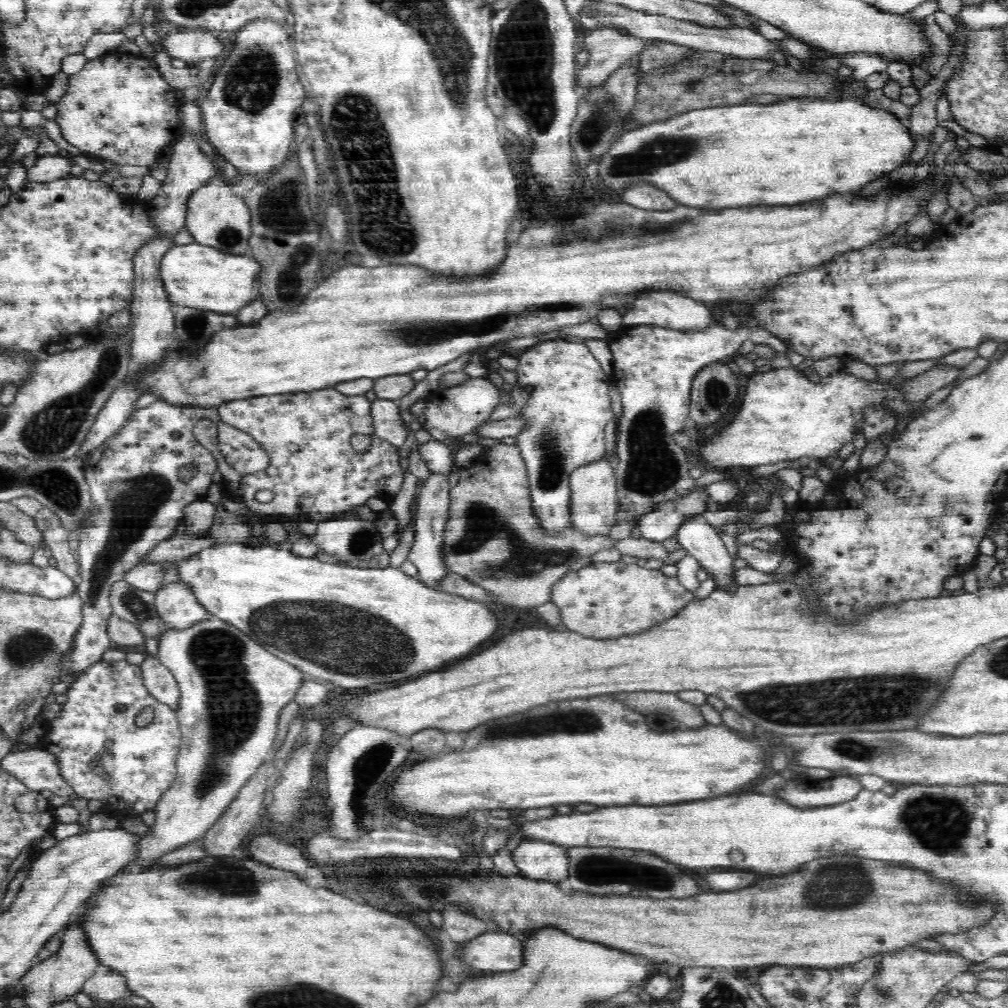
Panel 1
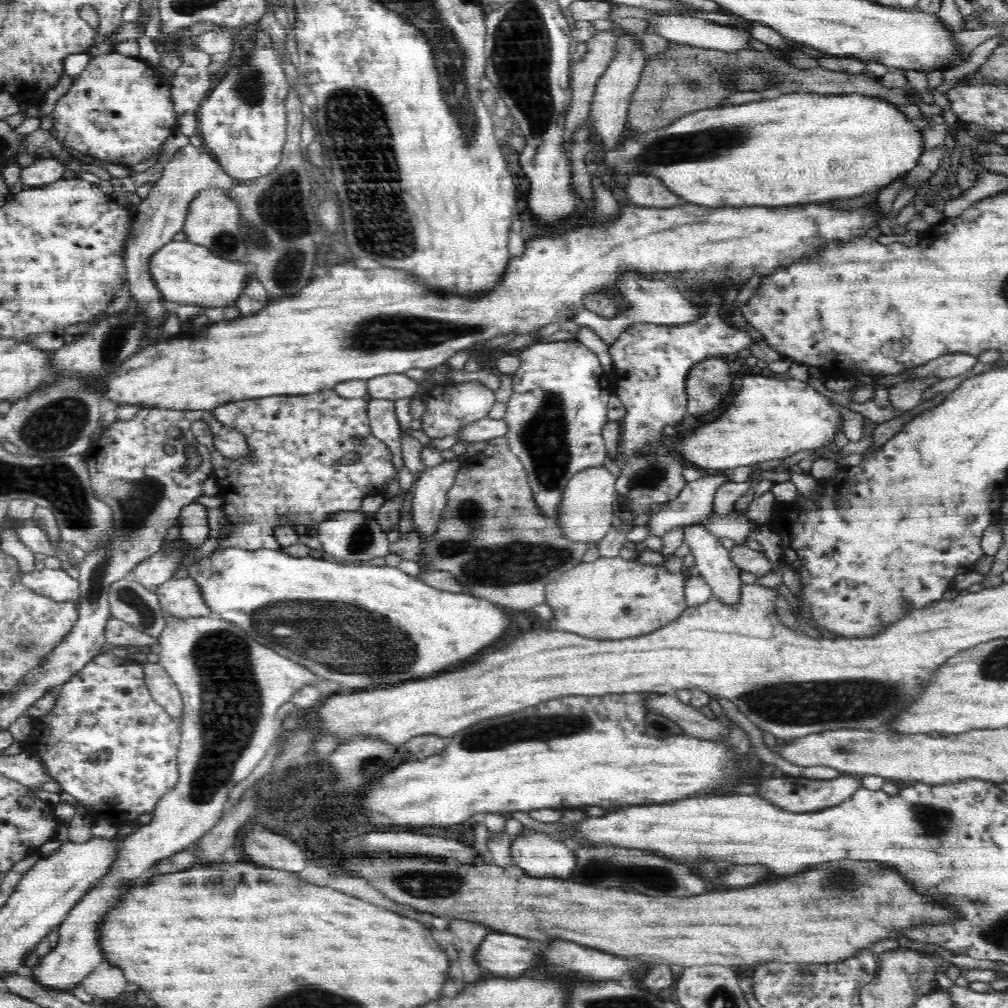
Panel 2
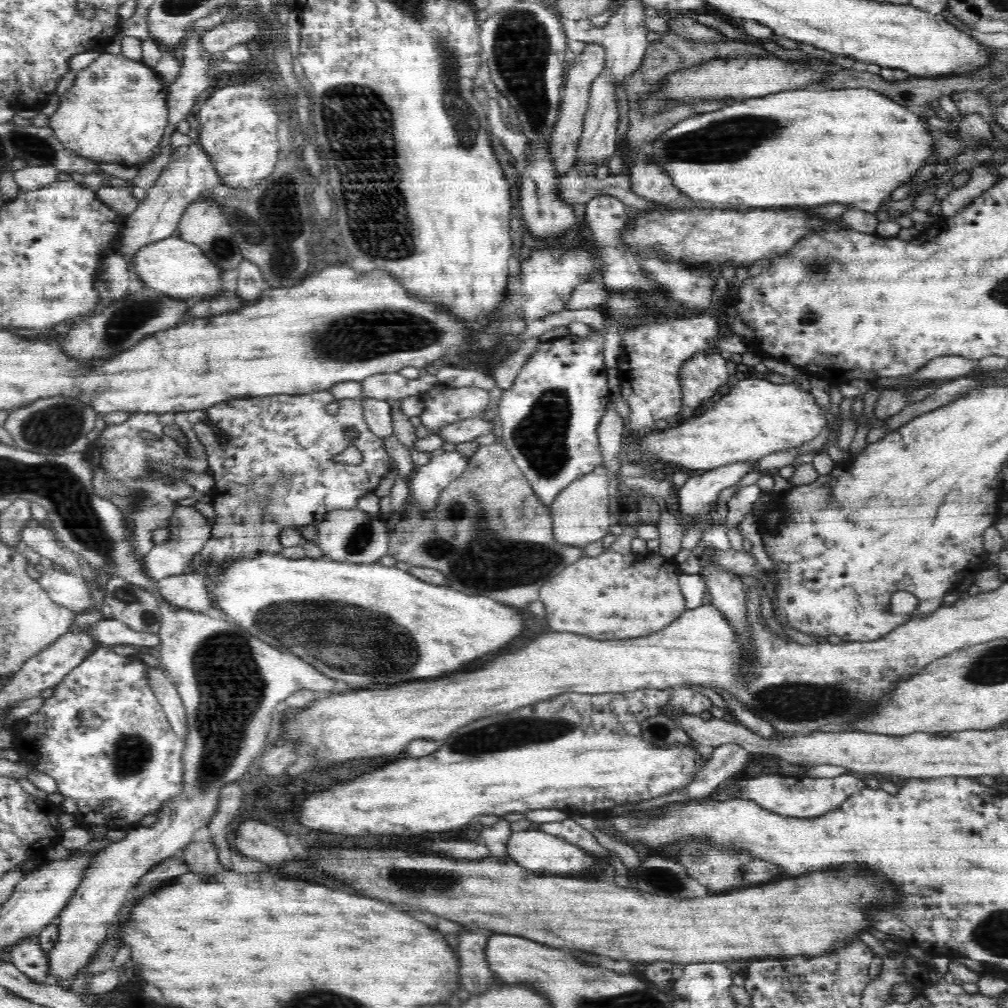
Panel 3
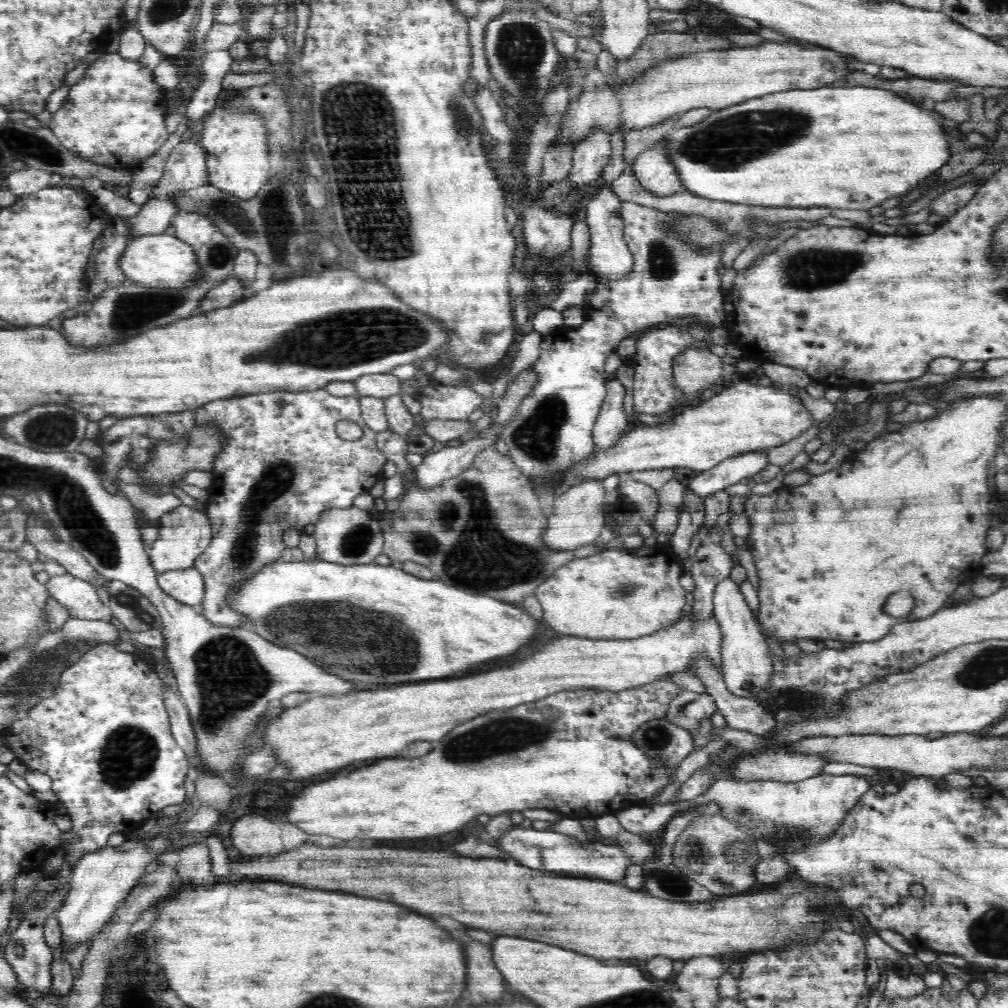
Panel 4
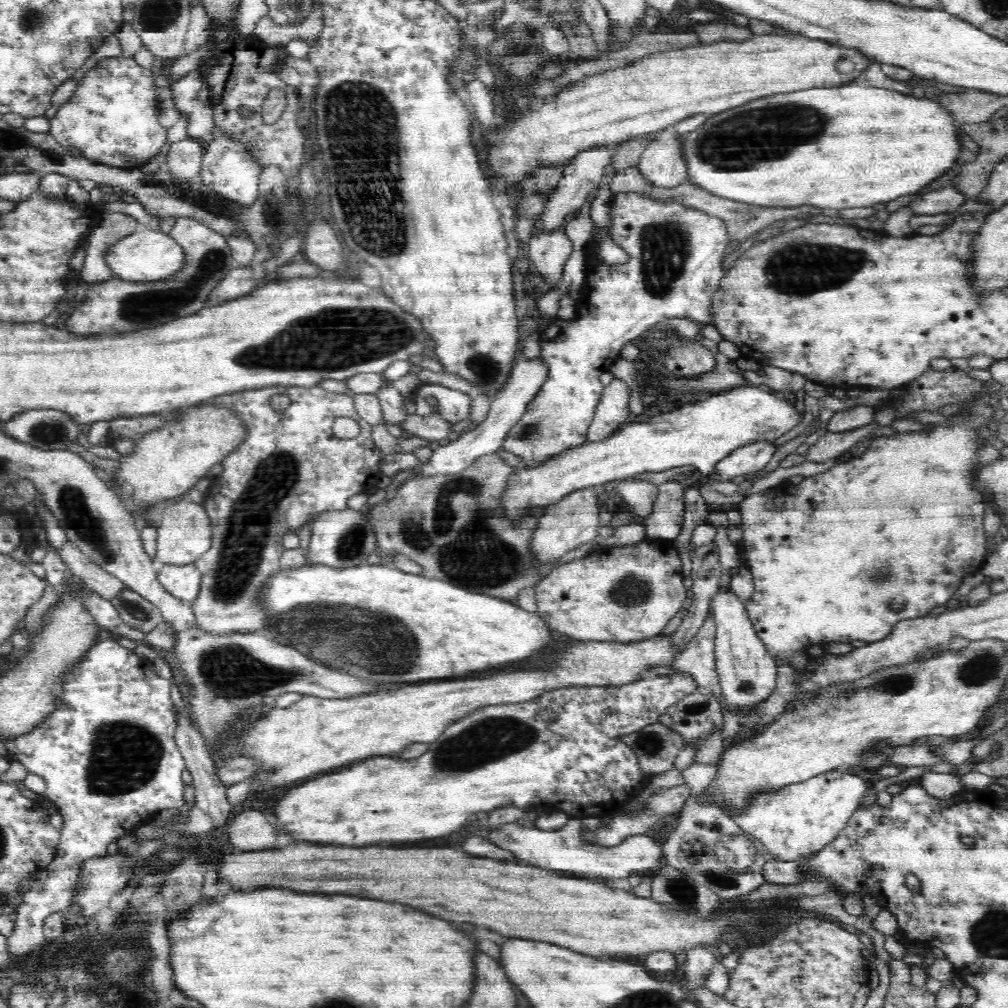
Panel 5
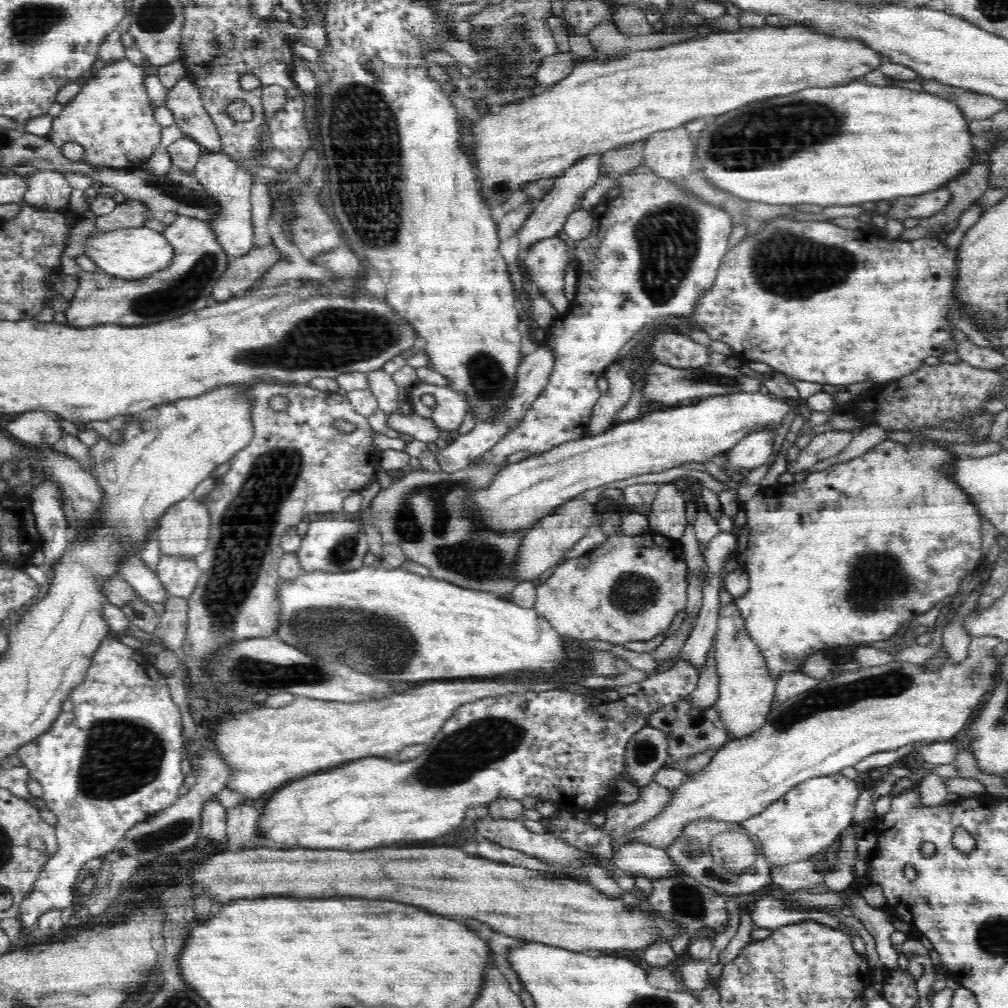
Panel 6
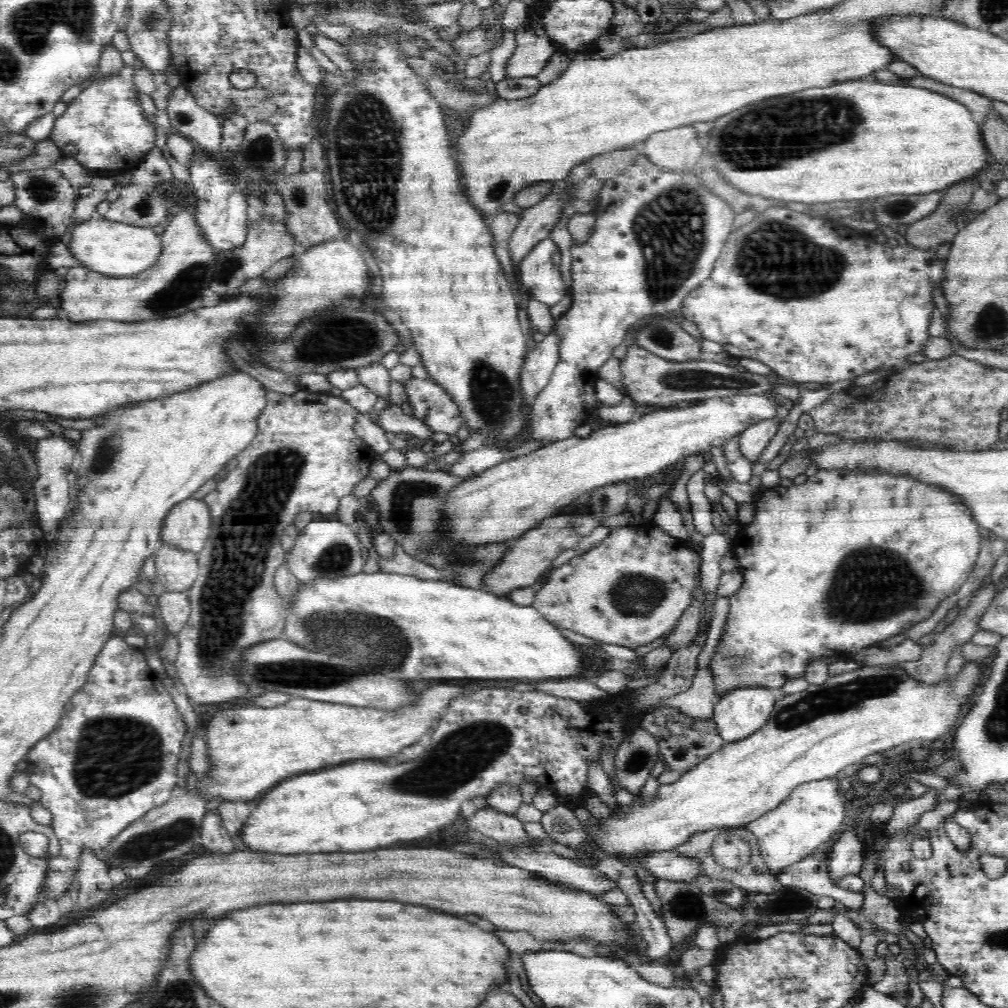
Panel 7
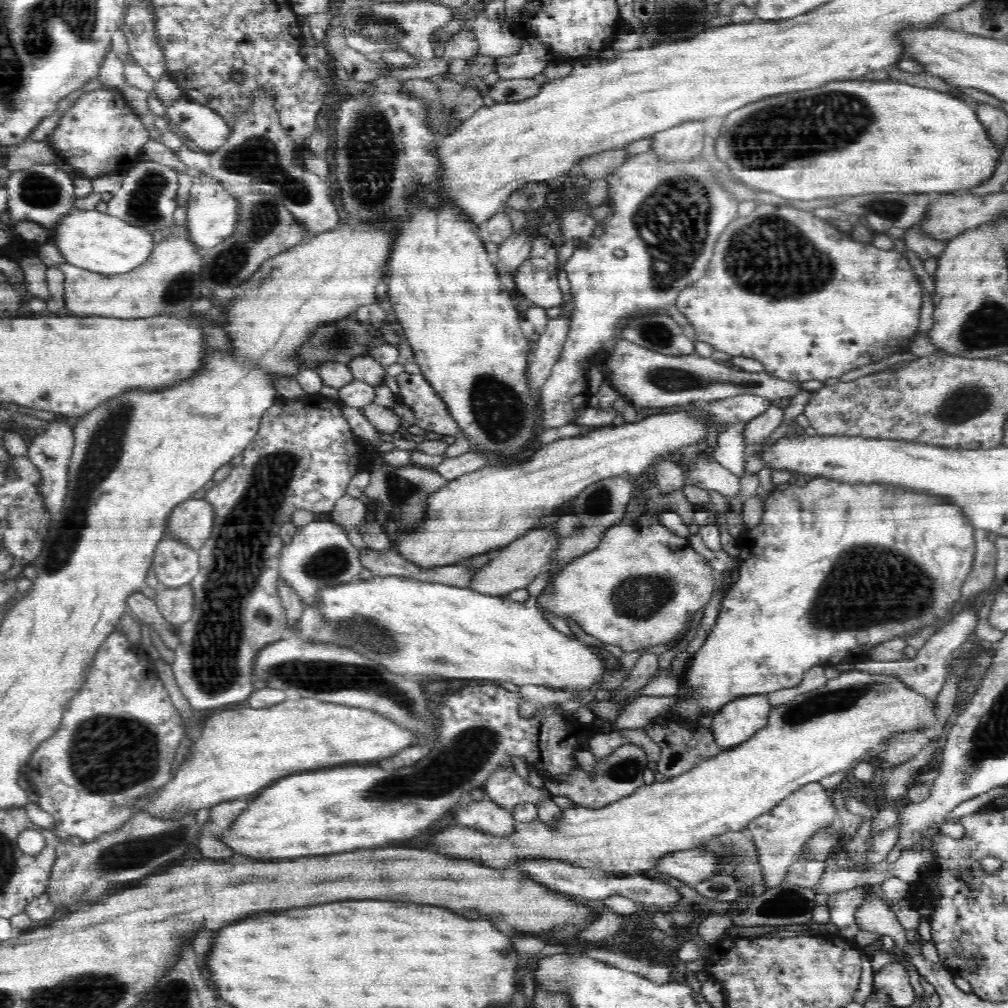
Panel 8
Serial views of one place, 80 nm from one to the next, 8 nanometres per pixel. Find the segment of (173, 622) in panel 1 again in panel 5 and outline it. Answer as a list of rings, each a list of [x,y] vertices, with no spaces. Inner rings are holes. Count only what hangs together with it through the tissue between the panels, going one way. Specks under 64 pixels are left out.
[[[164,563],[157,568],[157,579],[169,594],[186,604],[198,599],[202,573],[194,563]]]

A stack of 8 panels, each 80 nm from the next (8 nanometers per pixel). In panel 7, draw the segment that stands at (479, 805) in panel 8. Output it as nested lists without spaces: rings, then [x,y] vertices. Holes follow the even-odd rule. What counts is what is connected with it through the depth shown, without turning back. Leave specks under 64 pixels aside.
[[[478,810],[470,820],[470,826],[484,837],[494,838],[496,842],[519,843],[526,838],[524,824],[516,815],[498,810]]]

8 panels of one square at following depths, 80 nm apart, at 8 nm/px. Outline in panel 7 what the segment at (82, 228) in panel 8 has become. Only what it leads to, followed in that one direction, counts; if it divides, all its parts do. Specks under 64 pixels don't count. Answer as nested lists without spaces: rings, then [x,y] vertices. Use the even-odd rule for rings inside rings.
[[[94,214],[89,221],[76,226],[71,233],[68,252],[82,267],[95,270],[111,277],[128,277],[140,274],[152,266],[160,256],[160,235],[152,227],[132,226],[124,222],[114,222]]]

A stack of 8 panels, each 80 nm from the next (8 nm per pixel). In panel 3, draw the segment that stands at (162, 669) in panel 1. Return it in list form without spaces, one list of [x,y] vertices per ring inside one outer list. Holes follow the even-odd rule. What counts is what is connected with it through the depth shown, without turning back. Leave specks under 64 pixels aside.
[[[155,667],[150,668],[150,687],[156,693],[157,701],[161,703],[174,733],[186,742],[187,716],[176,685],[170,681],[170,676],[164,670]]]

